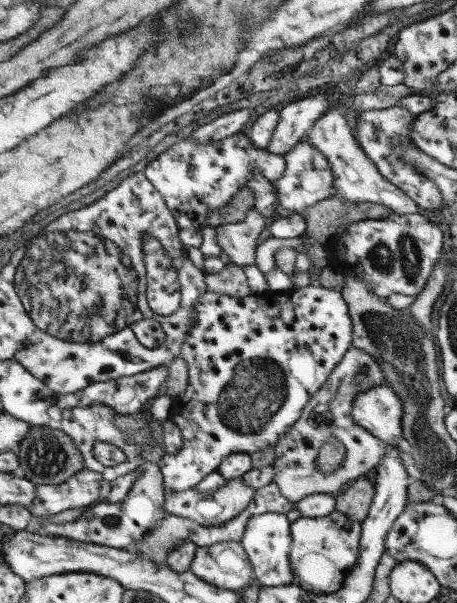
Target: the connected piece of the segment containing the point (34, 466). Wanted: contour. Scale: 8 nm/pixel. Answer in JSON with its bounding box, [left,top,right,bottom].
[17,425,84,485]

